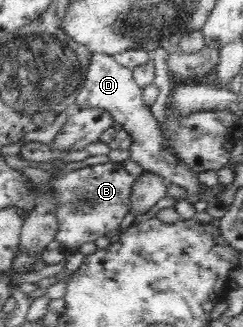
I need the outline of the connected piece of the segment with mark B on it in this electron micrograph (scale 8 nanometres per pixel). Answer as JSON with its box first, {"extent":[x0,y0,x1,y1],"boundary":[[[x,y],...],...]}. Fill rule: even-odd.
{"extent":[51,162,134,252],"boundary":[[[107,162],[81,167],[68,173],[51,175],[51,188],[57,200],[59,231],[55,240],[62,244],[61,250],[69,252],[81,245],[95,242],[107,232],[119,230],[119,225],[129,213],[129,197],[134,177],[121,163]]]}

